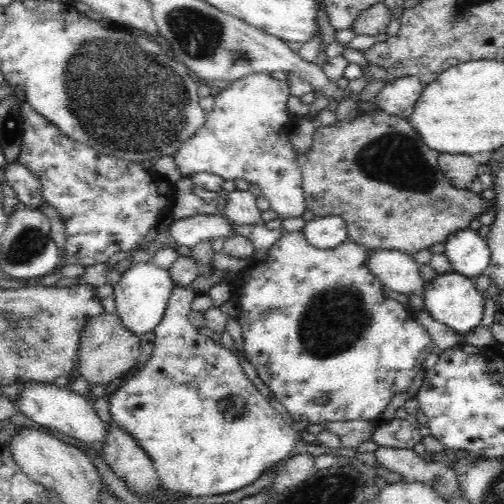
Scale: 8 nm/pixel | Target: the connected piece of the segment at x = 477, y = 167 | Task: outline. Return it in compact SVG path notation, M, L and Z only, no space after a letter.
M439 153L438 164L454 188L460 189L468 189L472 180L482 169L482 164L476 162L472 155Z

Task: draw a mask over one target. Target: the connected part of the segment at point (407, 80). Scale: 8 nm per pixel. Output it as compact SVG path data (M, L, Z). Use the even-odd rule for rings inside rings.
M402 76L386 84L374 100L379 110L390 113L390 116L410 118L414 106L423 92L423 84L417 76Z

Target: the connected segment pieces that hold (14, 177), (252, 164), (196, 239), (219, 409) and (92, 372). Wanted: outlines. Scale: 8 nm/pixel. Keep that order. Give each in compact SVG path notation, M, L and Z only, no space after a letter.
M17 160L5 166L7 183L13 188L17 199L28 208L45 208L41 195L41 182L33 172Z
M256 72L234 80L228 88L222 90L220 95L215 97L213 108L207 112L202 128L198 128L173 154L180 172L184 177L193 177L198 173L209 172L221 176L224 180L246 180L260 188L261 194L270 203L270 209L280 219L302 217L306 210L306 199L298 163L294 160L296 153L288 139L299 117L291 116L288 113L286 101L289 96L290 90L287 81L275 79L273 74Z
M197 214L177 219L168 226L168 229L172 240L188 248L194 248L201 242L225 240L235 234L228 219L214 214Z
M176 285L165 309L162 321L154 328L154 351L145 366L127 380L124 385L114 390L113 394L108 395L108 404L110 414L114 424L122 428L128 435L134 437L136 442L140 444L142 449L153 461L154 468L158 473L158 478L164 488L171 490L174 494L184 494L187 496L216 496L216 494L224 494L226 492L234 492L240 490L248 484L252 484L258 480L264 472L272 470L280 460L284 460L290 452L298 445L296 437L298 436L297 428L291 427L284 422L284 418L269 403L269 399L264 397L256 386L246 377L239 358L231 351L222 347L217 338L202 336L189 322L191 312L191 304L198 294L194 292L191 286Z
M106 312L86 324L80 336L78 349L80 374L91 386L98 384L105 386L116 378L120 379L137 365L141 357L139 337L126 329L116 314Z

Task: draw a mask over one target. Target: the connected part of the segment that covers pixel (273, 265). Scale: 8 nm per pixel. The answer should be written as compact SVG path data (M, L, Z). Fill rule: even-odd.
M295 231L284 232L267 252L266 260L255 262L252 266L236 274L236 278L230 282L236 296L238 296L238 303L240 303L237 319L242 327L244 352L248 361L256 369L260 380L270 388L276 400L286 407L288 414L299 427L358 419L374 421L380 418L394 394L404 394L412 386L412 382L414 382L417 372L422 369L422 364L428 354L437 351L434 340L430 338L426 328L420 326L416 319L408 316L406 306L392 300L392 298L386 298L383 293L385 286L366 267L366 256L370 252L368 247L363 247L347 239L334 248L320 249L312 246L302 231Z

